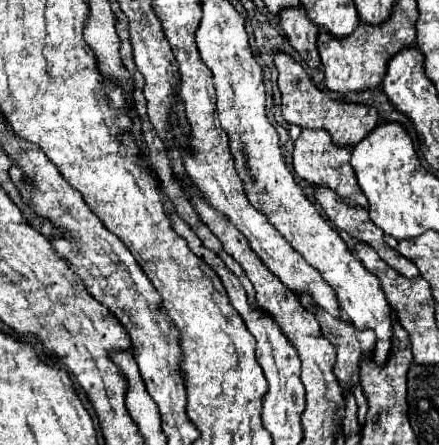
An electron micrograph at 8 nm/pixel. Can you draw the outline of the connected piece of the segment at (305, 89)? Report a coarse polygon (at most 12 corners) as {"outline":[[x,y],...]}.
{"outline":[[287,53],[279,69],[283,117],[357,145],[379,125],[377,109],[333,101]]}

